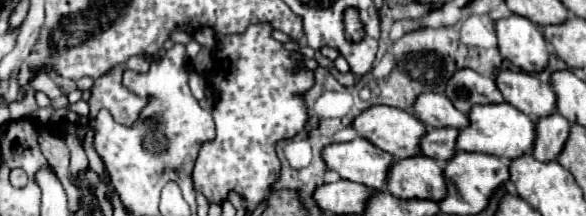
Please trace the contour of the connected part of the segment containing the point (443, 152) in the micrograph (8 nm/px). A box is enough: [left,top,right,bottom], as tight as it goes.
[421,128,457,162]

